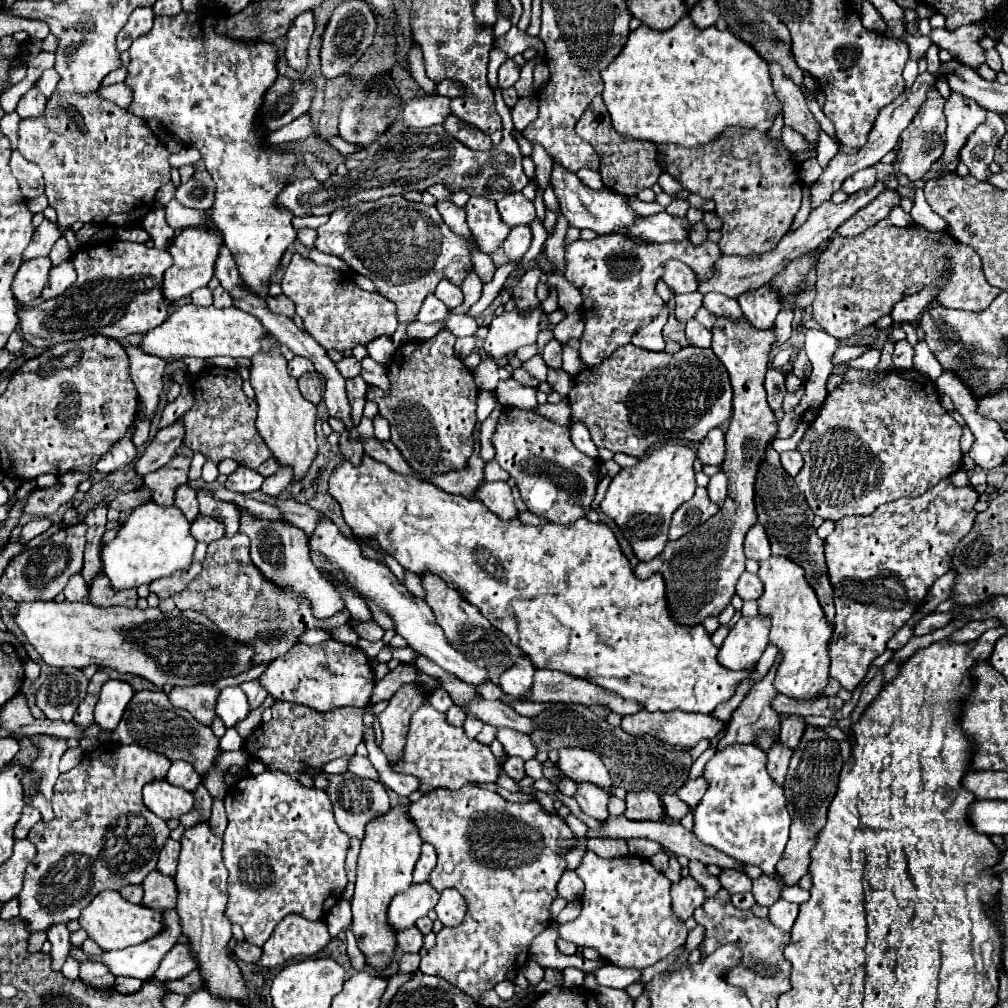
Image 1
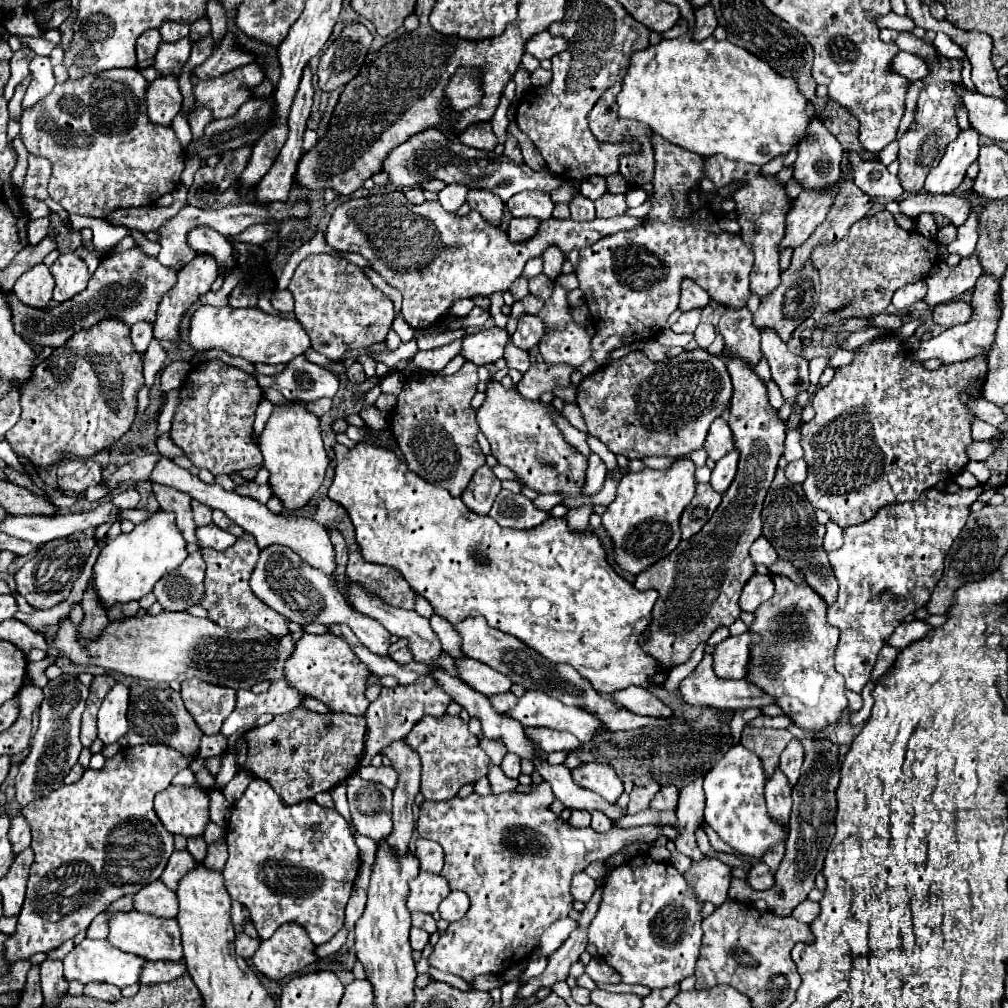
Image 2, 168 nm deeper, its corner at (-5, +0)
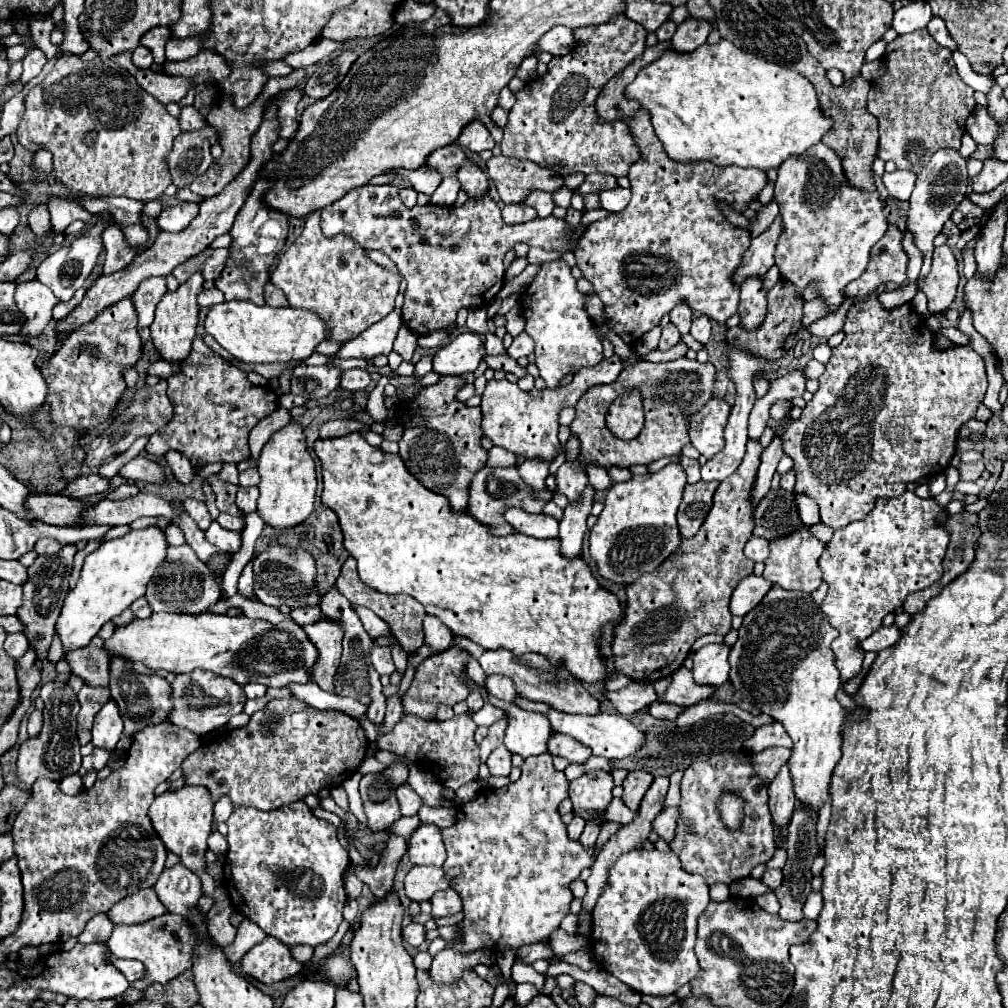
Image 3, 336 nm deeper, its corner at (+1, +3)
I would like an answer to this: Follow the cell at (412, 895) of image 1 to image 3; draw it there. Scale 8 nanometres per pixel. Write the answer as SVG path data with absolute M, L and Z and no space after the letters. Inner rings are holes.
M414 866L406 876L406 896L414 902L422 902L434 896L438 890L450 888L454 872L434 866Z

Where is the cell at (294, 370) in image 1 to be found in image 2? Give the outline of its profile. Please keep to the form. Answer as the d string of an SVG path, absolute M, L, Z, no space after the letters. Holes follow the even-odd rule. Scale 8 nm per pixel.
M304 355L292 359L284 371L276 375L256 375L262 387L274 387L288 401L316 401L320 397L334 397L338 391L338 377L328 369L310 363Z

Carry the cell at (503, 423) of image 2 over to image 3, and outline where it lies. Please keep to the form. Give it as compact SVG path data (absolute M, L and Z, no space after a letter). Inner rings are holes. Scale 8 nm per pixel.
M614 354L606 360L602 360L594 368L580 370L574 374L574 380L568 386L558 388L546 388L546 390L532 390L522 392L516 384L510 384L508 380L488 380L486 390L482 394L482 430L484 436L488 436L494 446L502 446L514 454L522 454L526 458L542 458L552 462L560 450L558 442L558 412L562 406L576 404L578 398L596 384L610 384L618 378L624 364Z

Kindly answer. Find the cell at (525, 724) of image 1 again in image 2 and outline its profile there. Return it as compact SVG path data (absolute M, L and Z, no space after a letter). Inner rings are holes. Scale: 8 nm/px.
M524 727L524 733L530 741L540 745L546 753L574 751L580 747L580 741L576 741L576 737L572 737L572 733L554 731L554 729L546 729L546 727Z

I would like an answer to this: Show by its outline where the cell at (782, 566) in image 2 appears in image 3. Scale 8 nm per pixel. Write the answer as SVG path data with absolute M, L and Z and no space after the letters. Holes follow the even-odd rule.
M800 526L800 530L794 530L788 536L780 536L770 540L770 556L766 560L764 578L772 584L782 586L784 590L800 590L800 592L814 592L822 584L822 570L818 566L818 558L824 552L824 544L814 538L808 528Z

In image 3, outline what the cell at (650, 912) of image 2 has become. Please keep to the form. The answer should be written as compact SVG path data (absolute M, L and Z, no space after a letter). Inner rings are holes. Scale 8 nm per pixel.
M632 850L620 856L610 872L602 896L594 906L594 928L592 928L592 950L596 952L596 962L616 976L620 982L630 986L640 994L668 996L680 986L696 978L700 964L694 954L696 944L696 920L708 906L708 886L702 876L688 874L680 866L680 858L674 852L658 850Z

